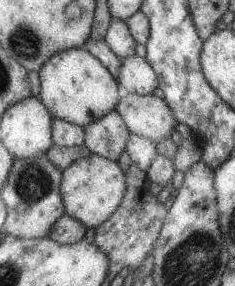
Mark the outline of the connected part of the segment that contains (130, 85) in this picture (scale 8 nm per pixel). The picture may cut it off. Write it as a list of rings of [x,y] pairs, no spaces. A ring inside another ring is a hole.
[[[131,55],[119,58],[117,83],[120,90],[136,95],[153,94],[157,88],[156,77],[145,59]]]

